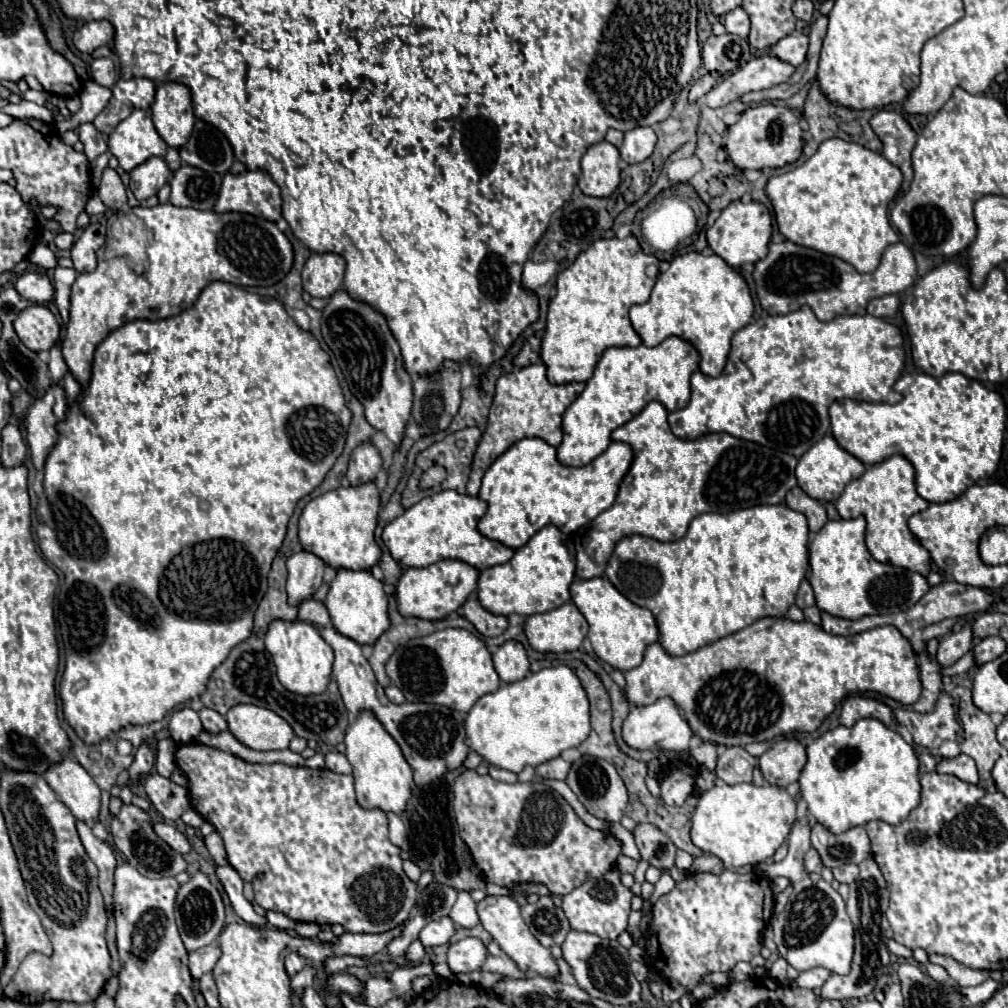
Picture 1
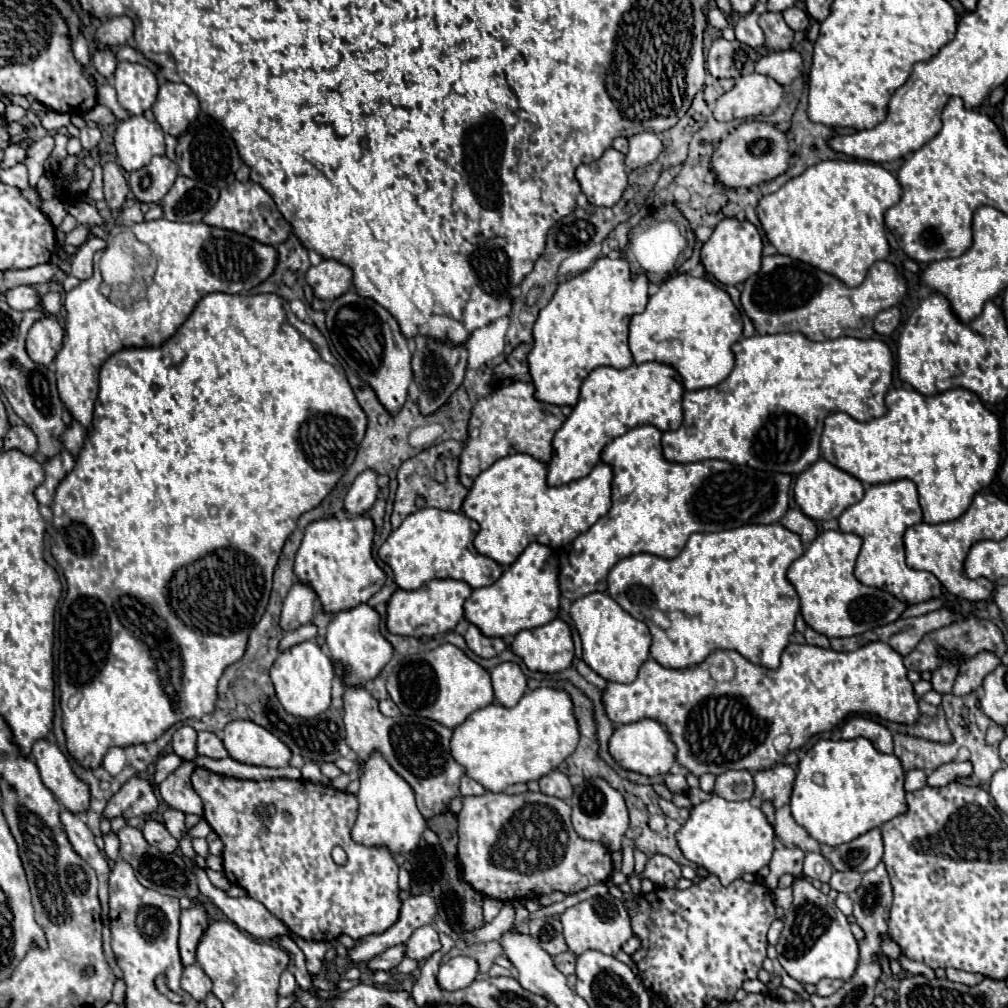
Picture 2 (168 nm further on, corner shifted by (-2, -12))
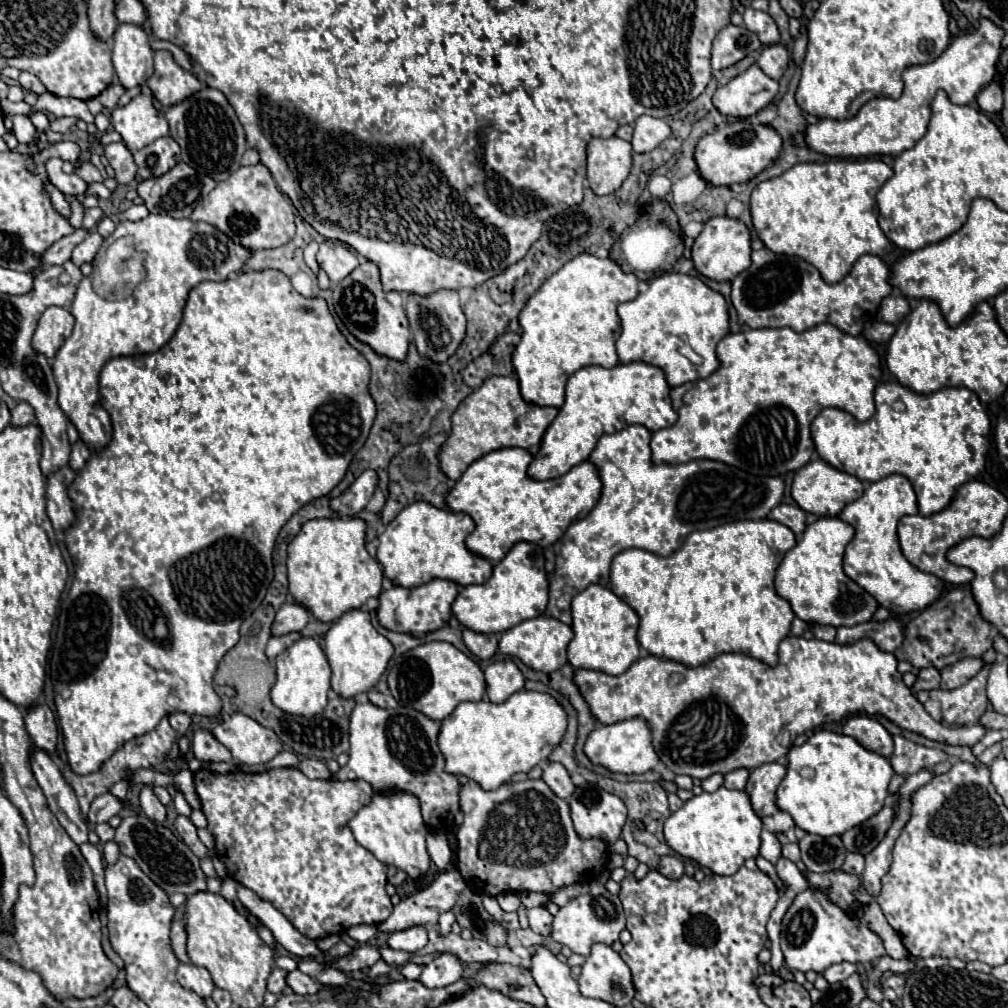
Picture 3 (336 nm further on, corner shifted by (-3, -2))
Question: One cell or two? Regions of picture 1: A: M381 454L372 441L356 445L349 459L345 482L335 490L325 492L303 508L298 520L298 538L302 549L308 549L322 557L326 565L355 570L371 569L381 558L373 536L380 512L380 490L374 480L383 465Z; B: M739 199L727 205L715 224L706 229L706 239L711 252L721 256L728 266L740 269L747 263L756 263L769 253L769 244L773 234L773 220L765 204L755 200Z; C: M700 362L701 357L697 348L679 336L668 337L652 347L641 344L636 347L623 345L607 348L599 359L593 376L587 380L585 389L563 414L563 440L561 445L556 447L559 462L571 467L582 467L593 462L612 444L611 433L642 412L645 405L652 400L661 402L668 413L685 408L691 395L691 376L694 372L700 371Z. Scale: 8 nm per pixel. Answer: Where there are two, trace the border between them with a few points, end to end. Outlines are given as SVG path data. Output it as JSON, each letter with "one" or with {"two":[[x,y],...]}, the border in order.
{"A":{"two":[[373,482],[367,481],[357,485],[346,483]]},"B":"one","C":"one"}

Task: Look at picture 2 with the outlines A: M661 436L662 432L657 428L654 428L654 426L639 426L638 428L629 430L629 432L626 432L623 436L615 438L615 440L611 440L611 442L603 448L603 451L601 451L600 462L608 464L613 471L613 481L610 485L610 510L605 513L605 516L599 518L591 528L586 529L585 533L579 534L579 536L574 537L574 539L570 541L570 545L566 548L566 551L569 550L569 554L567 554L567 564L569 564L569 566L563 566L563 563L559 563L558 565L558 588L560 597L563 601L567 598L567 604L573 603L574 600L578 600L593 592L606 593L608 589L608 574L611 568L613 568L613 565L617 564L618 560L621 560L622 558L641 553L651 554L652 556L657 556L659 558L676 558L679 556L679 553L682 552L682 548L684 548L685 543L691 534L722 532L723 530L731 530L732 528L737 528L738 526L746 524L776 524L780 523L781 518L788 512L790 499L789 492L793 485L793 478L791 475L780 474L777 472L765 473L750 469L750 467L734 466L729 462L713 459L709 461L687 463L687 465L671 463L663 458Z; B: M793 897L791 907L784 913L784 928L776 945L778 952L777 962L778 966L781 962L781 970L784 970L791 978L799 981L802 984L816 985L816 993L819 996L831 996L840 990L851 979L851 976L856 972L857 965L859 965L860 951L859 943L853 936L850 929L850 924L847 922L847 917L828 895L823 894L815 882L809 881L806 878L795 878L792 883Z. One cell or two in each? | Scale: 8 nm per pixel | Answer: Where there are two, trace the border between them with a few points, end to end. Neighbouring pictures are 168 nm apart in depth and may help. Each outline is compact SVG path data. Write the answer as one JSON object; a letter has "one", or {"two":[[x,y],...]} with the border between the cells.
{"A":"one","B":{"two":[[845,981],[840,978],[824,977],[816,985]]}}

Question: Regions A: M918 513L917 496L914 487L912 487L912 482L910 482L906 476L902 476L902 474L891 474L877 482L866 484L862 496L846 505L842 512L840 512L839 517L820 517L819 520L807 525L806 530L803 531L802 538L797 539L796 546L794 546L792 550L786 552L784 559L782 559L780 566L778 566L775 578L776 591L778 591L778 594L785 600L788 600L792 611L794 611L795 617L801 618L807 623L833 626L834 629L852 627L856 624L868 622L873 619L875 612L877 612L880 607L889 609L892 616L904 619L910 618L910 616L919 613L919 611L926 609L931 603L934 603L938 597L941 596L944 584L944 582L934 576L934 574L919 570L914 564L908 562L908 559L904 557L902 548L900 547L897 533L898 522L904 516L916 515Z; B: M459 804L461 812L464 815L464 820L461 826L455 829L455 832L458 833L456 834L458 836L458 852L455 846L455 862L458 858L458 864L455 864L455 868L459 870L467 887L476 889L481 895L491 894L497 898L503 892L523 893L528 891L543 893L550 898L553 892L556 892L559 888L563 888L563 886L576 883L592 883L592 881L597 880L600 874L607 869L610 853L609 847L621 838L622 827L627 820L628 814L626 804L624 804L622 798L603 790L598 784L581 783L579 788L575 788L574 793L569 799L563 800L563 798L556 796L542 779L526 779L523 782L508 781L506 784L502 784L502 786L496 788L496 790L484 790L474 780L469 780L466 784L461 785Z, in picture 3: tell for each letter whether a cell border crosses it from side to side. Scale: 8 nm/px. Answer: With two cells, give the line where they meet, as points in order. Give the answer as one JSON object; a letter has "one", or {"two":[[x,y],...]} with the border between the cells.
{"A":{"two":[[839,516],[843,521],[847,521],[854,531],[845,546],[843,571],[881,606]]},"B":{"two":[[567,800],[575,831],[581,837],[598,837],[609,846]]}}

